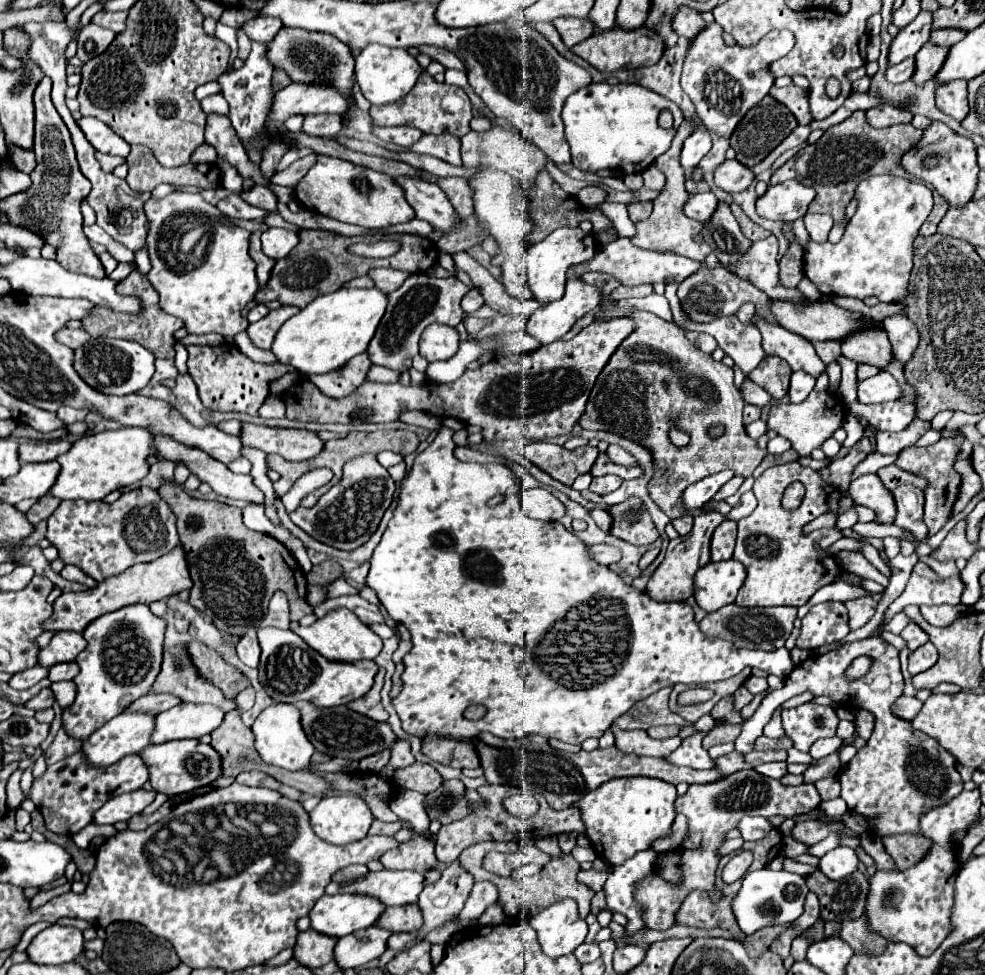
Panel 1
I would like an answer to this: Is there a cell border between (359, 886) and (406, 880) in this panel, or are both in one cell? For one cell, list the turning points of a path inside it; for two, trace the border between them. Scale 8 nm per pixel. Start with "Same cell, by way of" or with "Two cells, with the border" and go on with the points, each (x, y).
Same cell, by way of (378, 881)

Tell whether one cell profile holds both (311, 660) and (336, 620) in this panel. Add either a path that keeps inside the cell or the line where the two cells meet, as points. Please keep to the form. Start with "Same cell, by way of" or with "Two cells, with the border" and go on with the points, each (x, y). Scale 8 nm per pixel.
Two cells, with the border (294, 631), (297, 635), (301, 636), (301, 639), (311, 649), (317, 651), (319, 655), (322, 655), (329, 661), (354, 663), (360, 660), (375, 660)

